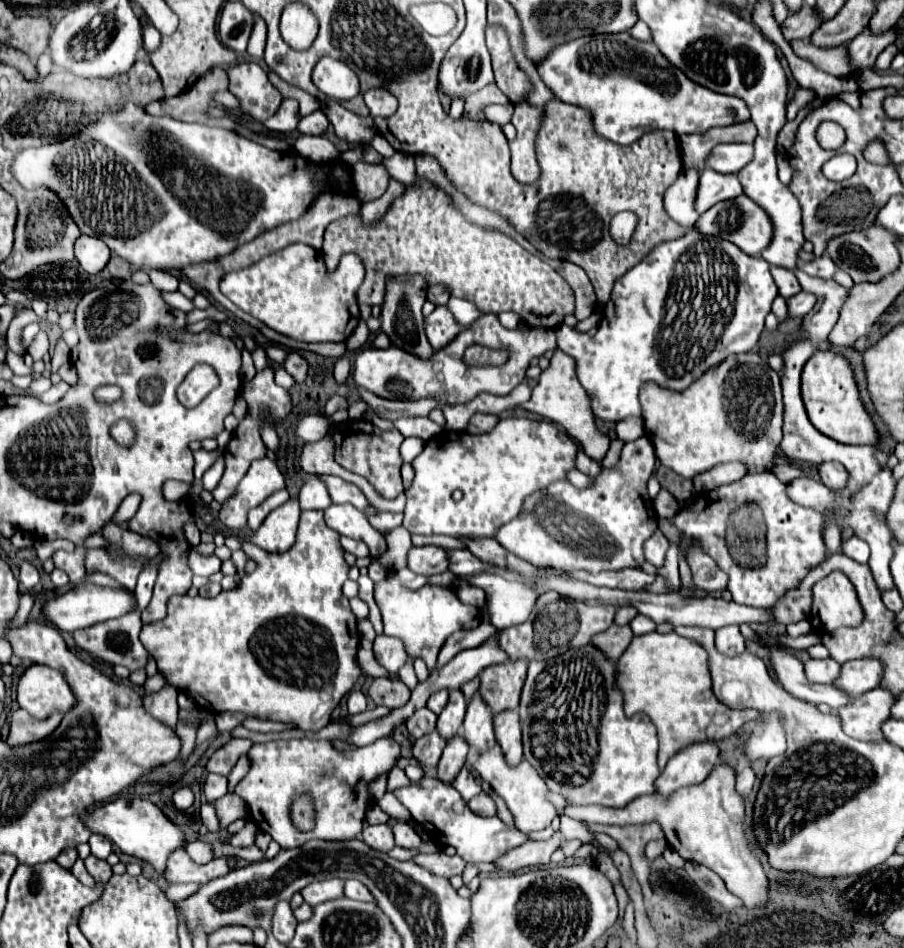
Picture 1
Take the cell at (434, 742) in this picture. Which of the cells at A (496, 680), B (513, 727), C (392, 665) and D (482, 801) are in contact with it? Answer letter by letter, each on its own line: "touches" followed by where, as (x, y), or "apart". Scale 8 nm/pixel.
A: apart
B: apart
C: apart
D: apart

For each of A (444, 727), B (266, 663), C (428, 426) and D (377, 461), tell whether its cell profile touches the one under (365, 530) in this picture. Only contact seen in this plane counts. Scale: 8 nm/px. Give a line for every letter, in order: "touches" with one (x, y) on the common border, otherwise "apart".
A: apart
B: touches (329, 526)
C: apart
D: apart

